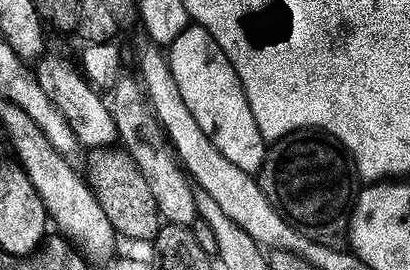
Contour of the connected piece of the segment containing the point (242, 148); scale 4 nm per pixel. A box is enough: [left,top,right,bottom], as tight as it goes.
[168,23,268,173]

